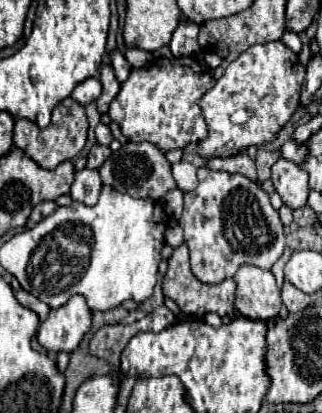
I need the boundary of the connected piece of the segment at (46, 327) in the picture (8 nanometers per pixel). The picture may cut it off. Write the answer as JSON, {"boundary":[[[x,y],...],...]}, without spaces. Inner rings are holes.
{"boundary":[[[73,295],[67,305],[61,309],[53,309],[39,325],[37,339],[49,353],[61,353],[61,351],[75,351],[85,337],[85,333],[91,329],[93,317],[91,309],[81,295]]]}

